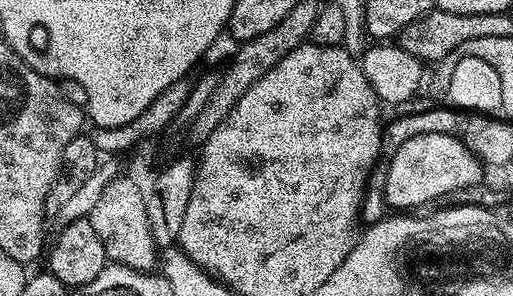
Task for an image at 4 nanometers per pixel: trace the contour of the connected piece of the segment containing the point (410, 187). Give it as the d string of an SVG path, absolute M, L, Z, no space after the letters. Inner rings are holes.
M423 133L419 137L411 137L404 145L399 145L399 153L388 160L389 168L385 171L385 199L393 207L421 207L432 199L441 199L452 191L465 191L476 183L482 182L481 163L472 151L460 143L455 137L443 133Z

